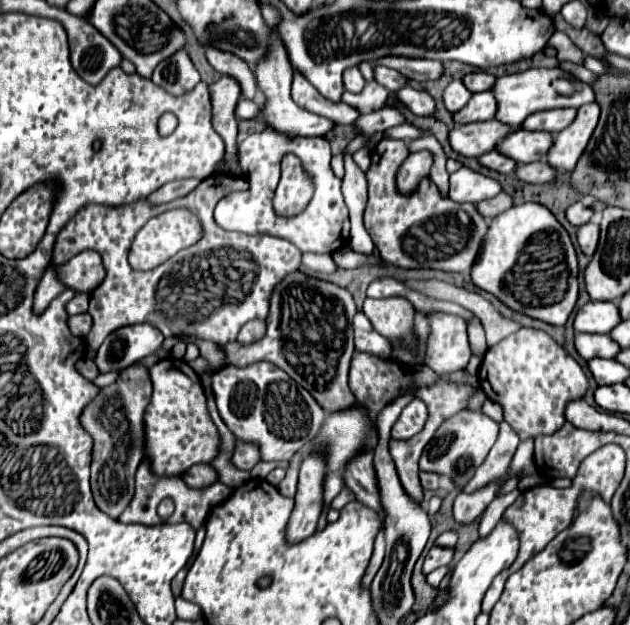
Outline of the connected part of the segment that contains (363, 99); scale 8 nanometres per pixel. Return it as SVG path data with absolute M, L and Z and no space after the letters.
M371 81L365 85L365 89L361 93L345 91L343 101L351 107L359 107L361 113L371 113L387 103L387 95L389 95L389 91L383 85L379 85L377 81Z

